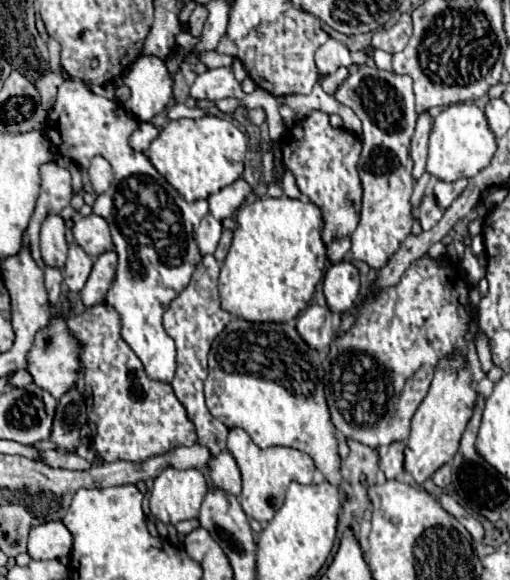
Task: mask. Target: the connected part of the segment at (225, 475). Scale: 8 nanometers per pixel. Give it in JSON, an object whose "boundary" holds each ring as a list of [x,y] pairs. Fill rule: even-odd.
{"boundary":[[[222,451],[220,455],[210,459],[210,481],[214,487],[230,493],[230,495],[240,495],[242,491],[242,481],[240,481],[240,471],[234,461],[234,457],[228,451]]]}

